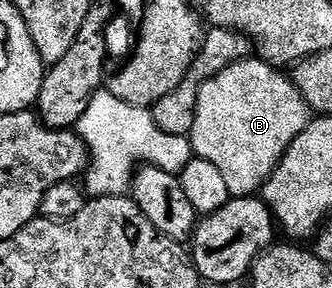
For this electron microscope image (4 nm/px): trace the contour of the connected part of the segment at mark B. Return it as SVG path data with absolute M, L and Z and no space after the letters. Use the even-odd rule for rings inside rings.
M246 59L219 71L199 91L191 134L193 151L219 167L230 198L254 196L277 170L287 147L309 125L309 104L281 73L263 60Z

